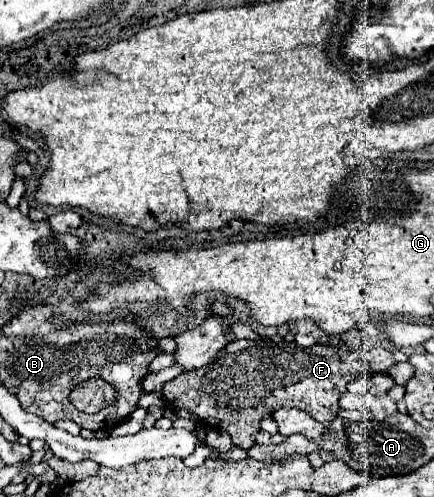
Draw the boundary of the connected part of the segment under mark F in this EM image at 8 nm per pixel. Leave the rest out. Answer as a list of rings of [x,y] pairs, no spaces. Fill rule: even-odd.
[[[233,340],[211,364],[179,374],[167,382],[161,392],[169,406],[187,410],[207,426],[227,432],[235,446],[249,450],[261,430],[259,422],[263,416],[279,408],[301,408],[317,422],[335,420],[341,410],[339,396],[345,392],[345,386],[355,380],[355,376],[363,370],[383,372],[393,364],[393,354],[383,348],[361,352],[327,344],[301,348],[295,342],[285,340]]]

